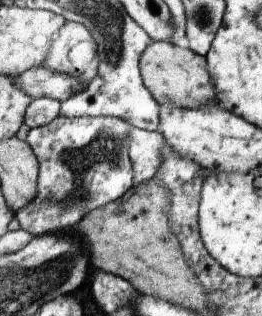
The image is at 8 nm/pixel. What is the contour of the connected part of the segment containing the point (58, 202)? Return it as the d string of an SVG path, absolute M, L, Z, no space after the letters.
M56 117L52 123L32 128L26 137L28 145L39 159L39 190L28 207L16 210L20 230L33 237L56 231L73 231L75 225L93 210L124 196L135 184L130 159L128 133L131 125L116 117Z

